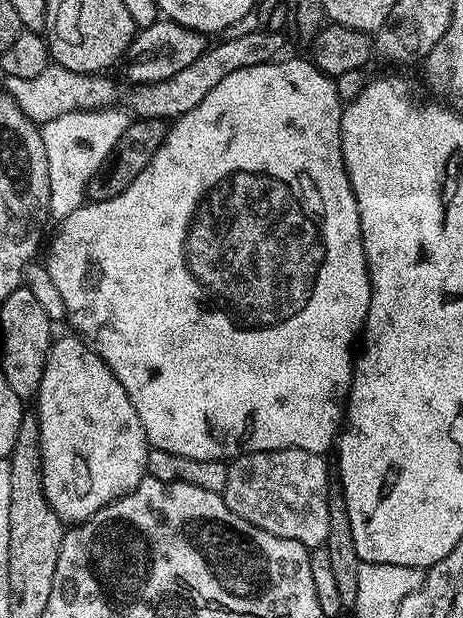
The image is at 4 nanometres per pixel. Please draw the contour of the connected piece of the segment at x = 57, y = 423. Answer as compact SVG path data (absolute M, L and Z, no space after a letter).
M78 335L63 336L52 343L47 361L45 362L45 370L41 374L41 386L39 387L39 395L34 397L33 408L34 415L39 418L39 449L41 450L41 462L43 463L43 489L45 490L45 498L49 502L49 506L53 506L53 510L57 514L57 518L62 520L64 525L74 526L82 524L84 520L88 520L93 514L97 514L107 504L112 504L114 500L120 500L122 496L128 496L142 480L147 476L147 454L149 445L147 443L147 435L141 426L141 418L137 418L137 410L133 410L133 402L129 402L129 394L125 394L125 386L121 382L117 382L117 378L113 374L113 370L109 370L106 360L102 360L99 353L87 343L86 340Z

